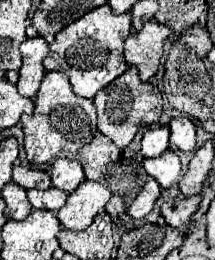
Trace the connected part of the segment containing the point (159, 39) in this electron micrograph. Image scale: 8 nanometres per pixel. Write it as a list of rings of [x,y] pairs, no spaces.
[[[147,21],[141,31],[133,31],[125,39],[125,59],[129,65],[139,69],[139,77],[149,81],[159,67],[159,59],[163,55],[163,43],[173,35],[167,25],[157,21]]]

